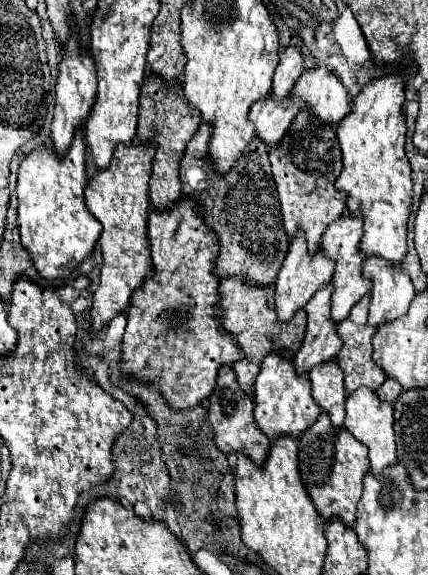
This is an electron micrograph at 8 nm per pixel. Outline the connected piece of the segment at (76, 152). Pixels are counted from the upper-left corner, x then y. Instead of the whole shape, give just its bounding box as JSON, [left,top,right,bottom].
[18,131,102,279]

